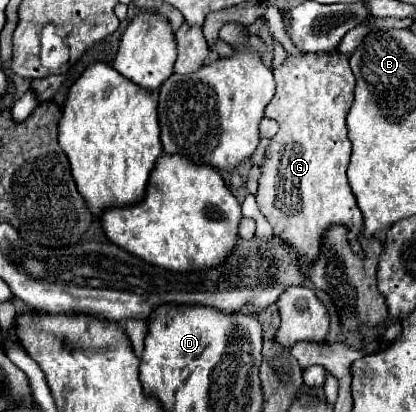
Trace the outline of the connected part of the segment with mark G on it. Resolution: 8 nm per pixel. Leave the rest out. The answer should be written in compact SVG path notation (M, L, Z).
M339 51L299 53L299 55L287 53L287 59L281 63L281 67L273 67L273 73L277 77L277 93L267 105L265 117L275 119L279 123L279 131L269 139L265 161L261 163L259 191L255 195L257 205L273 225L273 233L277 237L283 237L289 245L295 245L305 265L311 265L317 259L321 249L321 235L333 223L349 225L351 245L353 249L359 251L361 245L357 243L357 235L363 229L363 217L345 175L351 157L351 141L347 137L345 117L353 103L353 87L355 87L355 77L349 67L349 57Z

